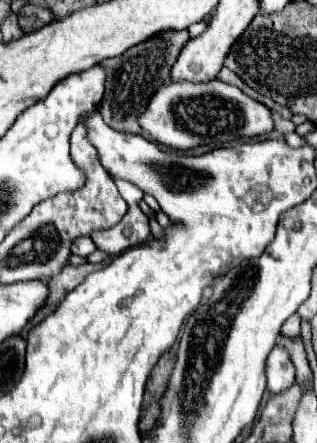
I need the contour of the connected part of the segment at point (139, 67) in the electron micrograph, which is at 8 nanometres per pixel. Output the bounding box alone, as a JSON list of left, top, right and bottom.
[98,31,190,135]

